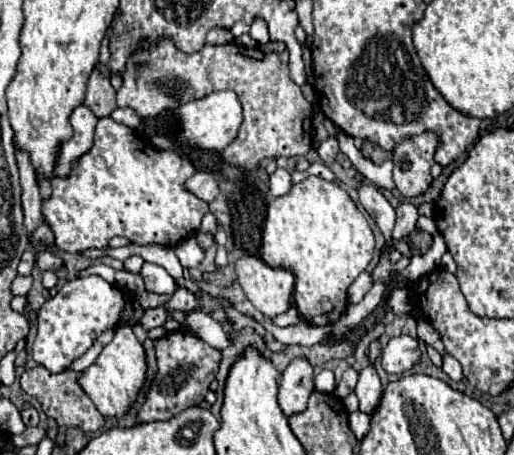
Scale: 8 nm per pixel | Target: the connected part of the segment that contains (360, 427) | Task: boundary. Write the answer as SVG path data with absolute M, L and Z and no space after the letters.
M356 411L356 413L350 413L350 429L354 431L354 435L358 437L358 439L364 439L366 437L366 433L370 431L370 415L366 415L366 413L362 413L362 411Z

